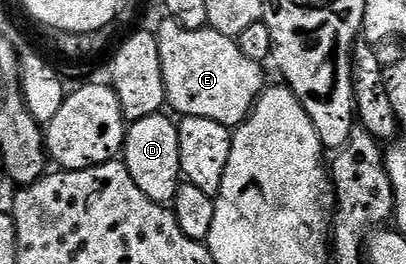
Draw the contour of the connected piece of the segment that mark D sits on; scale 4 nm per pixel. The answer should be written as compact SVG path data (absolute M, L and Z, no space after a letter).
M159 112L144 120L129 123L126 142L122 145L121 157L126 164L136 188L153 202L173 203L174 194L180 185L180 160L178 159L178 127Z

